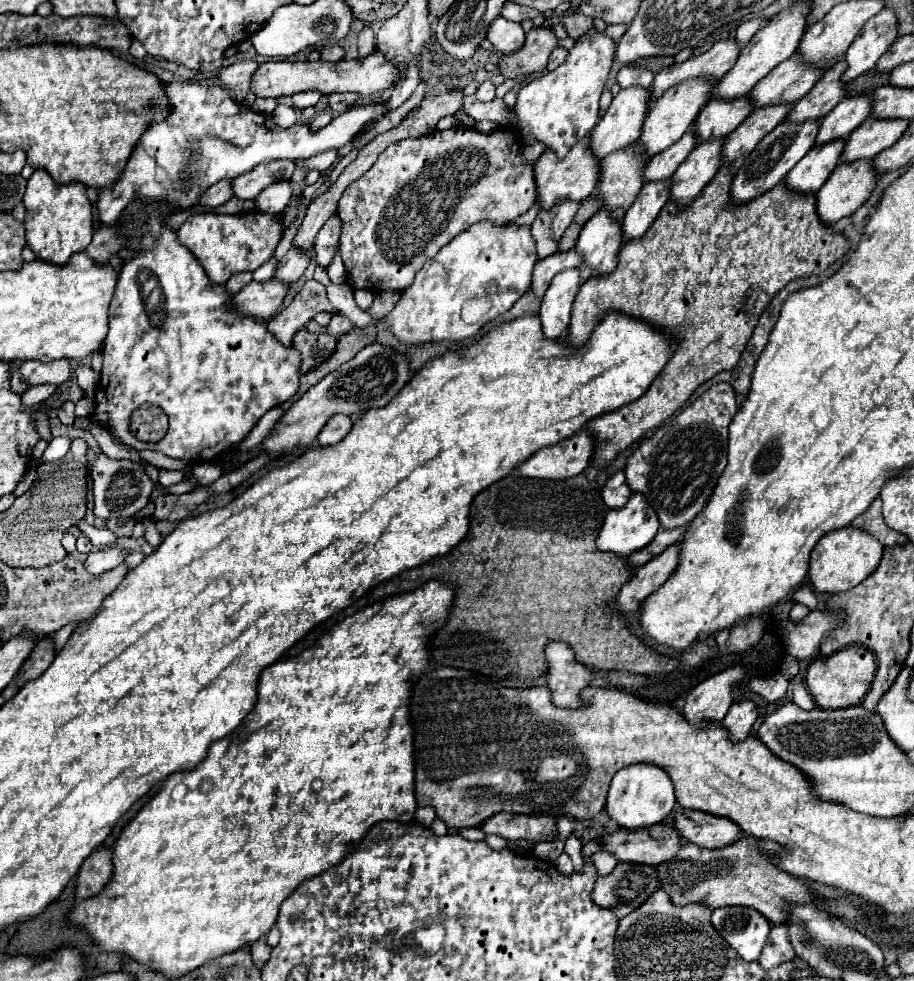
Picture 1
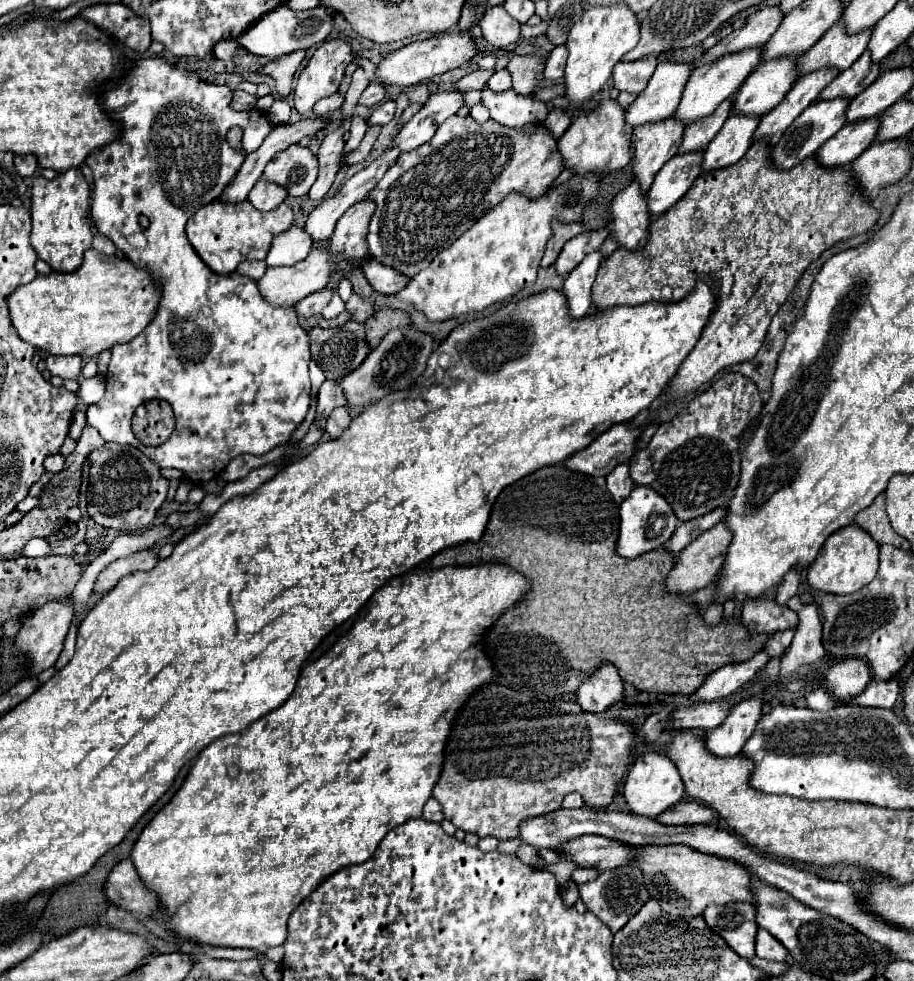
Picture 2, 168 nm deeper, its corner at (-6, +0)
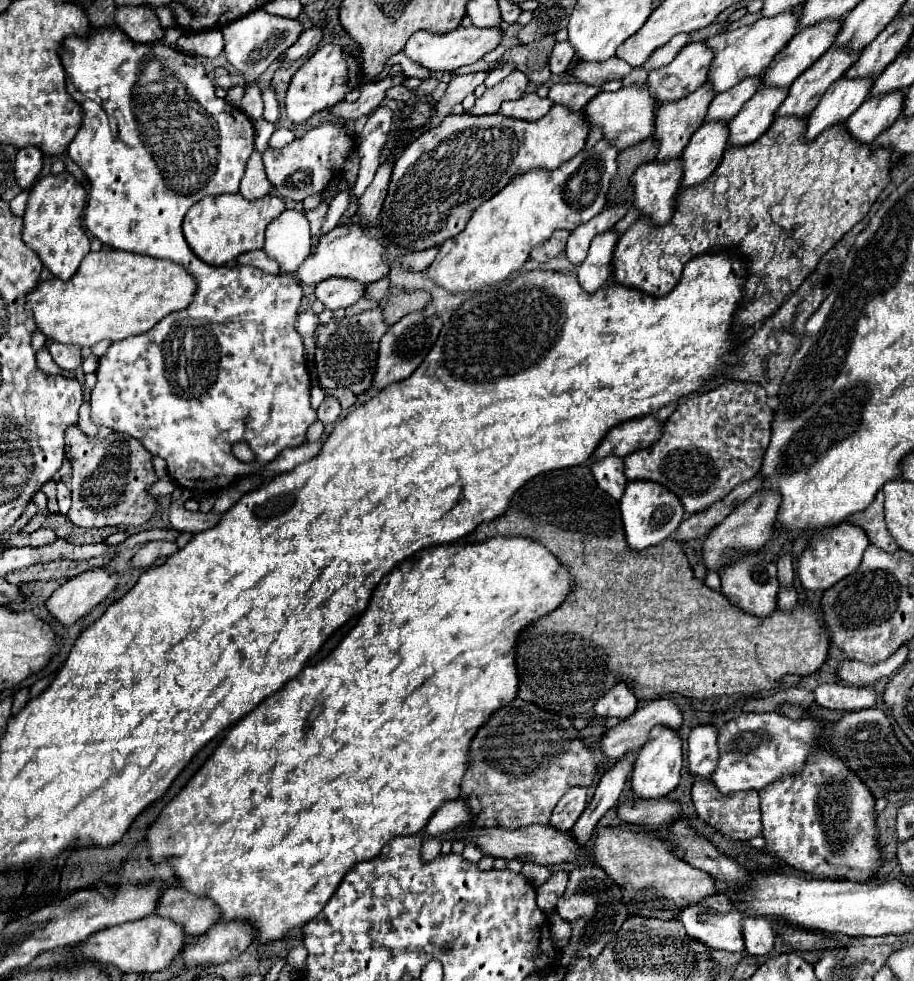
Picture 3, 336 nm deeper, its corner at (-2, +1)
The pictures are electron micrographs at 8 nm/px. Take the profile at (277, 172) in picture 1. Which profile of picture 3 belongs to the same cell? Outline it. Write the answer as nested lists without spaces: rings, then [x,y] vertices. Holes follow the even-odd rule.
[[[323,122],[285,148],[279,148],[279,150],[269,148],[267,154],[263,154],[263,164],[267,170],[267,178],[277,190],[277,194],[281,198],[301,202],[307,196],[321,192],[331,182],[331,178],[337,172],[341,172],[343,162],[353,148],[355,148],[355,142],[351,136],[347,136],[341,122]]]

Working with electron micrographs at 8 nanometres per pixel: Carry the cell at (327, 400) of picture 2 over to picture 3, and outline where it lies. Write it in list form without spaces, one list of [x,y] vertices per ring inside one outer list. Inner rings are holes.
[[[333,388],[333,390],[325,390],[325,398],[337,398],[343,410],[349,410],[349,408],[355,404],[355,400],[357,400],[357,396],[355,396],[349,388]]]

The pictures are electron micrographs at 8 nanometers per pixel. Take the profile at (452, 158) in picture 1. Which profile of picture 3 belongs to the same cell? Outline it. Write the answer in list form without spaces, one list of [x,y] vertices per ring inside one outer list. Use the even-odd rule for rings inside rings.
[[[553,106],[547,116],[527,122],[515,120],[501,114],[471,116],[471,114],[449,114],[441,126],[425,132],[411,140],[401,154],[397,154],[393,172],[389,178],[389,190],[385,204],[379,214],[381,240],[395,244],[405,252],[421,252],[433,246],[441,246],[451,236],[459,234],[469,222],[471,214],[497,192],[501,192],[515,176],[525,174],[533,168],[555,170],[575,154],[579,154],[587,140],[587,126],[583,126],[583,112],[571,112],[565,106]]]

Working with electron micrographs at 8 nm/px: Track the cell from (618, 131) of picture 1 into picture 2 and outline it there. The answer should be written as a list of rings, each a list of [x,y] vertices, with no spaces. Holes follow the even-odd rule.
[[[659,63],[647,89],[641,91],[635,103],[627,107],[627,123],[639,127],[651,121],[663,121],[675,113],[683,95],[683,83],[693,71],[691,63]]]

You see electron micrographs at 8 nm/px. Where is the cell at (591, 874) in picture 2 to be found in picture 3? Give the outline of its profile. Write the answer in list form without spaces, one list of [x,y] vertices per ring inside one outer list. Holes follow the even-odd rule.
[[[555,872],[543,886],[537,888],[537,902],[541,906],[541,910],[551,912],[557,904],[557,898],[563,896],[565,886],[569,882],[569,872]]]

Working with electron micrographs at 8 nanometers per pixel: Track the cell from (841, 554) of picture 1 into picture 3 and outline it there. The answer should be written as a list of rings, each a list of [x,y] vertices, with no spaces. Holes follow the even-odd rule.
[[[841,522],[839,526],[835,526],[831,530],[811,536],[811,540],[809,540],[807,548],[803,550],[799,564],[797,564],[797,574],[799,574],[803,588],[813,590],[813,592],[815,590],[823,592],[823,590],[835,586],[839,580],[847,578],[861,566],[863,552],[867,550],[867,546],[869,546],[867,534],[859,526],[849,524],[849,522]]]

